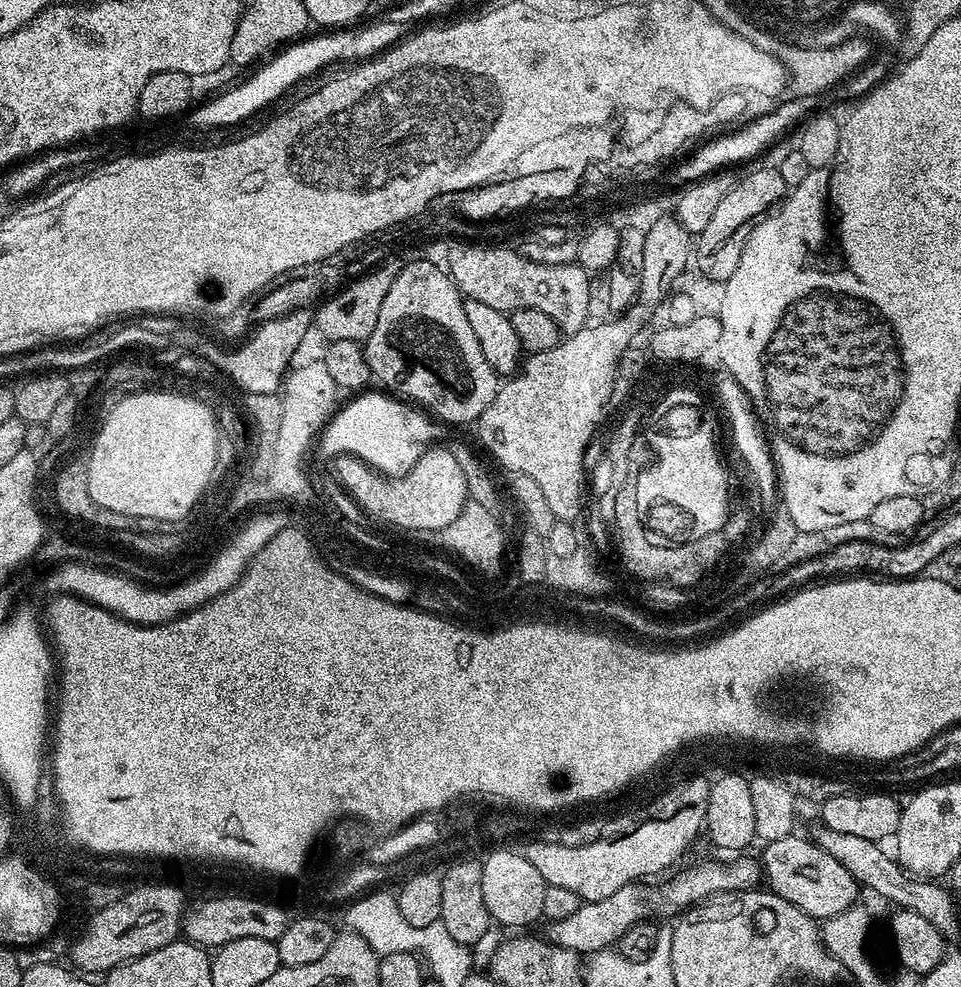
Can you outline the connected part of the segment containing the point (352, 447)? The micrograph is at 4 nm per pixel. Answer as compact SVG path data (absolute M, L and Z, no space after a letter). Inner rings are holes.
M371 392L349 399L352 401L345 408L343 405L331 417L330 423L319 437L318 448L320 444L321 450L329 458L335 458L341 454L356 456L376 471L384 473L385 476L401 476L412 469L414 462L418 462L420 455L427 452L433 443L431 424L433 421L423 411L391 395L379 396L378 393ZM368 394L369 396L364 396Z

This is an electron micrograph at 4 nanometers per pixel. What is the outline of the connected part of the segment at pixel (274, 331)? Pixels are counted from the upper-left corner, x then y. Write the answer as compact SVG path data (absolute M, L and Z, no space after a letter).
M311 307L299 308L282 318L263 321L260 328L252 337L245 339L241 343L244 352L240 356L228 356L224 364L228 364L228 371L223 375L241 388L241 393L270 394L280 388L284 377L290 371L292 359L296 356L296 351L301 351L304 344L303 334L314 324L314 312Z

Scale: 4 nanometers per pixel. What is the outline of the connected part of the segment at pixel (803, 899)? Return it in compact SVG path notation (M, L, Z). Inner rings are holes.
M798 834L770 841L763 845L762 876L767 887L780 896L783 902L798 906L807 916L817 922L833 920L857 903L856 895L862 892L861 885L838 862L820 849L811 839L803 840Z

